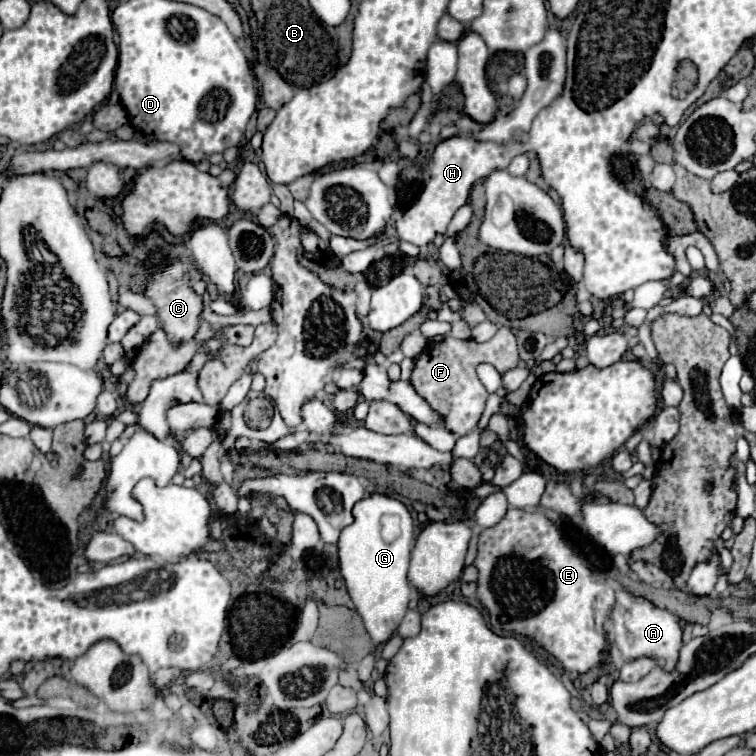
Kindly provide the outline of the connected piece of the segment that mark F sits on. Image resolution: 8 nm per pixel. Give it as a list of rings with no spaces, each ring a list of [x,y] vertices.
[[[500,328],[496,336],[484,344],[474,342],[474,340],[458,340],[458,338],[446,336],[442,342],[428,344],[426,350],[418,358],[414,358],[410,384],[432,406],[432,410],[440,414],[442,426],[452,434],[466,436],[468,432],[472,432],[484,412],[486,390],[476,374],[476,366],[482,362],[492,364],[500,374],[506,374],[508,370],[520,364],[516,338],[510,328]]]

